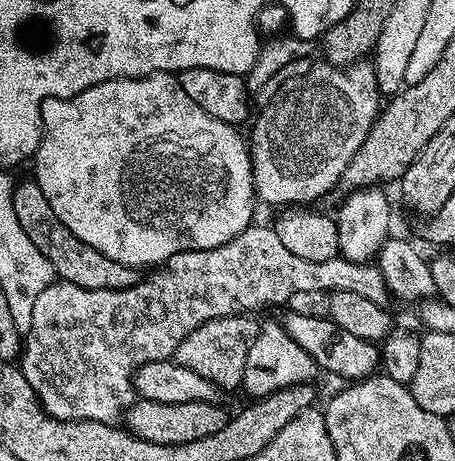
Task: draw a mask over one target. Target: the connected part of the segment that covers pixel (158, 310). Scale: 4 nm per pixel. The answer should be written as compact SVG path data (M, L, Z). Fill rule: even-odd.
M248 226L245 231L238 233L238 237L226 241L226 245L218 245L214 249L178 253L174 257L170 257L167 263L163 264L159 269L145 274L139 283L126 289L82 289L78 285L63 281L54 281L46 289L42 289L42 293L38 293L38 301L34 301L34 313L30 321L30 329L27 331L26 338L22 343L22 354L19 356L18 366L21 373L26 377L26 381L30 381L30 389L34 389L36 399L41 407L44 408L45 413L53 415L56 419L85 419L86 421L115 424L119 420L116 418L119 415L121 418L125 414L126 409L131 407L134 402L132 377L139 367L146 365L150 361L172 359L180 342L194 329L198 329L198 325L202 325L206 321L221 319L227 315L237 314L238 309L241 312L248 313L255 311L254 309L258 307L266 306L267 303L280 303L280 305L284 305L287 304L288 298L294 293L309 291L310 289L318 289L319 291L329 293L333 291L358 293L361 297L367 297L369 301L374 301L374 305L378 305L379 307L384 307L387 304L387 299L390 299L388 285L382 277L379 266L373 265L371 262L355 263L343 257L337 257L330 261L305 261L303 257L290 253L290 249L286 249L286 245L282 245L282 241L278 241L278 233L271 226L256 226Z

